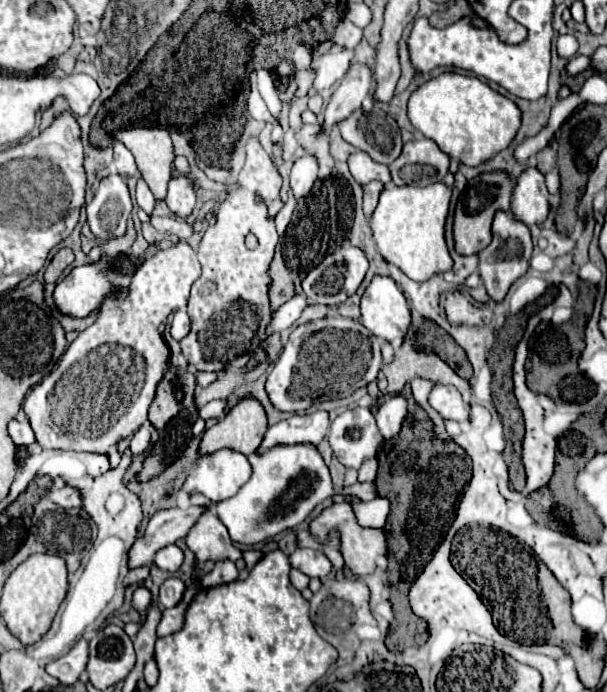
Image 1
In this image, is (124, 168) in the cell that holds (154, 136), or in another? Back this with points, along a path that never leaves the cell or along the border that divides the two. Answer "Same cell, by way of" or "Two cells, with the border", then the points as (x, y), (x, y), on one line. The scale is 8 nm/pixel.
Two cells, with the border (116, 137), (118, 137), (127, 146), (127, 149), (129, 149), (129, 151), (131, 151), (131, 153), (134, 155), (135, 163), (137, 164), (139, 173)

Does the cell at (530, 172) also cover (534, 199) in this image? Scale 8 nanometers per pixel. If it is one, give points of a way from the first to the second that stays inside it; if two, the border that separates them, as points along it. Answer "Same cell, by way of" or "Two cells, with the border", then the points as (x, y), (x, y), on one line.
Same cell, by way of (532, 186)

